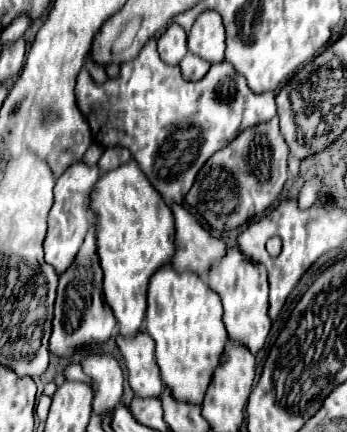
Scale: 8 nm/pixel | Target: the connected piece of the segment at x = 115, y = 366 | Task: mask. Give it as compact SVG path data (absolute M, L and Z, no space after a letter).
M89 354L83 360L83 372L95 382L95 406L97 414L107 414L115 408L123 394L123 372L119 362L109 354Z

